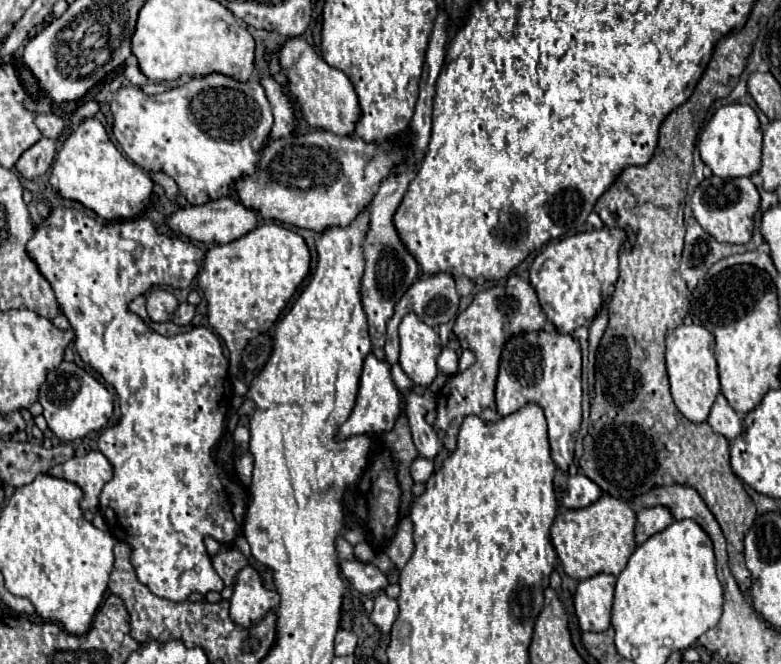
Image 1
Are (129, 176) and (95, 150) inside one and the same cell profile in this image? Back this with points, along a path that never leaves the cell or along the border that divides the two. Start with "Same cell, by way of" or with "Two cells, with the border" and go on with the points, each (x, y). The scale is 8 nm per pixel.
Same cell, by way of (119, 176), (97, 167)

